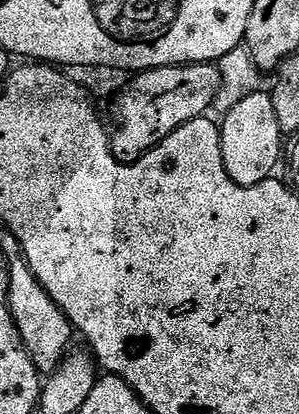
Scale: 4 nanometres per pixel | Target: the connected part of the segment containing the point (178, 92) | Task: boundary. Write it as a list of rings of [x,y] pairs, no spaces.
[[[185,63],[180,66],[157,67],[141,72],[115,98],[116,131],[111,134],[111,151],[121,163],[135,163],[168,138],[176,129],[188,125],[188,121],[201,119],[213,108],[220,93],[220,73],[212,63]]]

